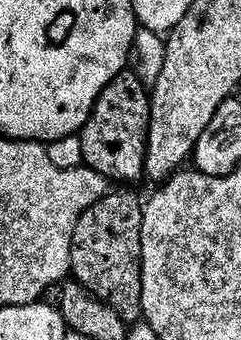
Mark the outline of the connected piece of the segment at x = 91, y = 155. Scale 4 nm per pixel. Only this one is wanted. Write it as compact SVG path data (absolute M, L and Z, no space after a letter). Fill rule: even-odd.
M130 69L124 70L100 93L88 121L80 132L84 145L84 164L107 181L134 185L146 169L146 134L150 132L150 91Z

